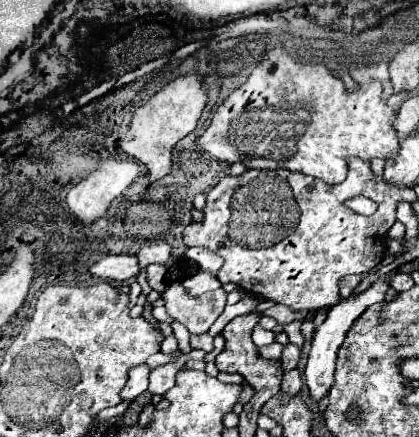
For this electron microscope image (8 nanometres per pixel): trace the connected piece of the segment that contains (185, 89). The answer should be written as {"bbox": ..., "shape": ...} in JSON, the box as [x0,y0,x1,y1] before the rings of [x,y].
{"bbox":[120,74,206,182],"shape":[[[186,74],[170,82],[164,90],[150,98],[142,108],[138,108],[132,116],[130,130],[122,140],[120,148],[136,162],[144,164],[148,170],[150,182],[162,180],[172,170],[172,148],[178,140],[182,140],[188,132],[192,132],[198,124],[202,108],[206,106],[206,92],[202,90],[202,82],[194,74]]]}

